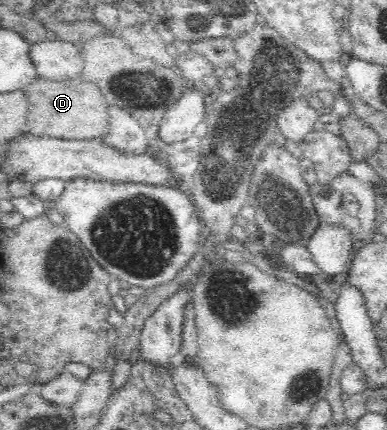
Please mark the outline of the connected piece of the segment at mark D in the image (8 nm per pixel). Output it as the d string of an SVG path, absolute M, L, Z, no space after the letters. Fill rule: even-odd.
M37 77L24 90L29 97L29 104L31 104L26 116L26 125L28 132L32 135L41 136L41 134L45 134L51 138L65 138L65 140L71 140L71 138L73 140L93 140L105 132L105 124L109 122L107 102L103 100L99 88L93 82L89 82L85 78L55 82L55 80Z

